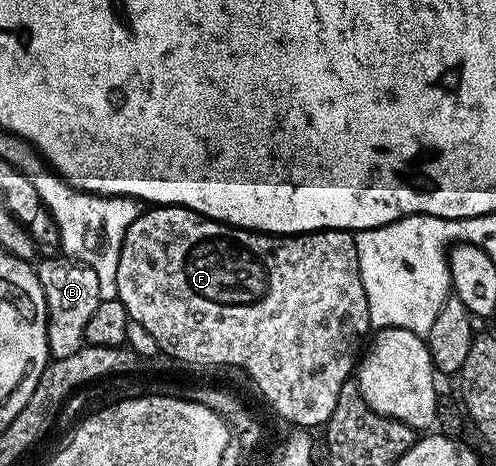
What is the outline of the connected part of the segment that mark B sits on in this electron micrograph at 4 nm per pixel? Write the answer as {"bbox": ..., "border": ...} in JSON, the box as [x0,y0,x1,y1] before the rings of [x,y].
{"bbox":[35,256,102,358],"border":[[[67,256],[59,257],[48,258],[35,267],[38,280],[44,285],[44,299],[48,305],[48,353],[52,358],[74,356],[74,352],[85,345],[86,324],[102,300],[94,268],[83,266]]]}

